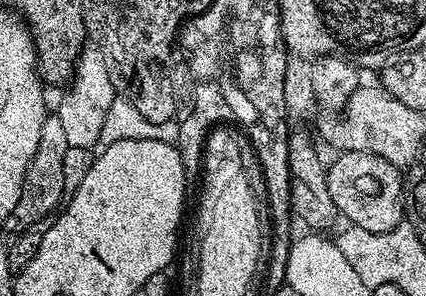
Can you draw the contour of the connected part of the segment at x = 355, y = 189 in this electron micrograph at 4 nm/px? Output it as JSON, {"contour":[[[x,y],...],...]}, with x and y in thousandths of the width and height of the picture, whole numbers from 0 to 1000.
{"contour":[[[810,514],[782,554],[768,557],[768,672],[817,740],[819,760],[869,777],[871,784],[913,784],[951,753],[948,625],[951,598],[941,571],[906,534],[866,514]]]}

